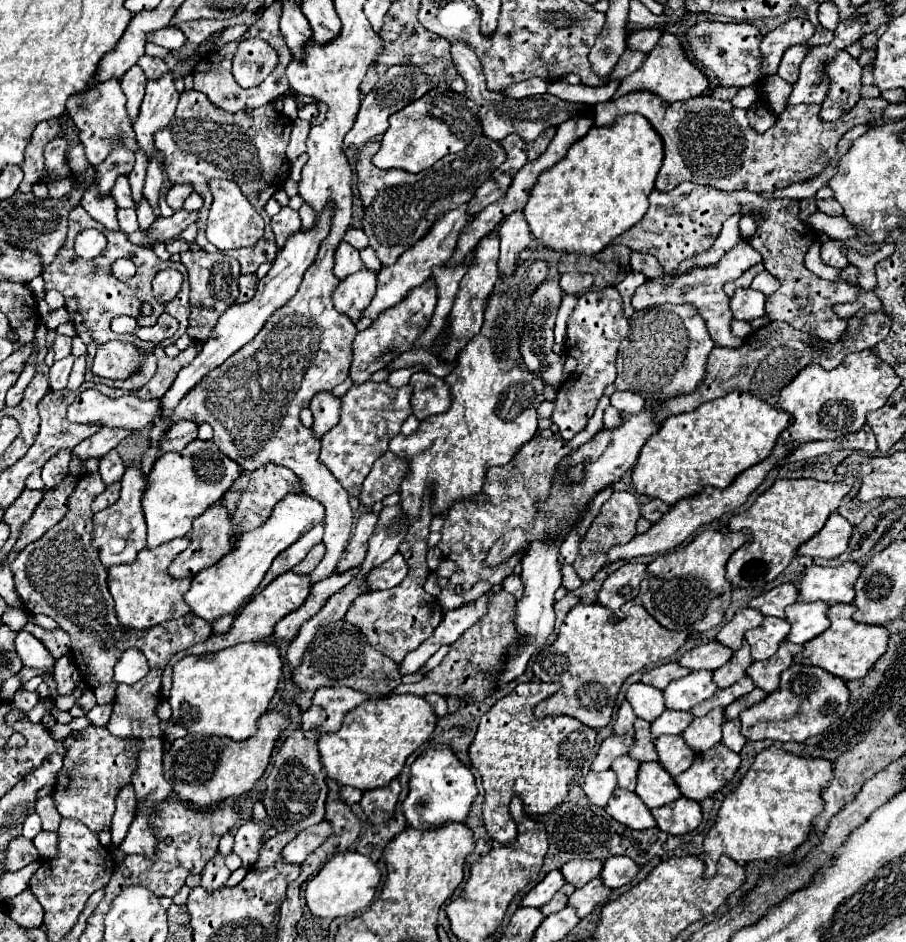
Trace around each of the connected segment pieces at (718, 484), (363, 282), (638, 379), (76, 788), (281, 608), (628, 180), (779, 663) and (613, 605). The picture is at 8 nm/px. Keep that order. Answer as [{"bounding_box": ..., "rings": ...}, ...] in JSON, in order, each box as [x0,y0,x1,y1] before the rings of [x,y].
[{"bounding_box":[632,390,792,506],"rings":[[[734,390],[724,398],[710,400],[706,404],[700,404],[692,412],[684,412],[680,416],[670,416],[662,422],[660,430],[652,434],[646,444],[640,450],[640,458],[632,470],[632,482],[640,494],[660,498],[664,504],[672,506],[682,498],[698,494],[704,486],[714,488],[726,488],[740,472],[748,470],[750,466],[762,462],[770,456],[778,436],[782,430],[786,430],[792,424],[792,416],[776,406],[770,406],[768,402],[748,394]]]},{"bounding_box":[334,268,376,322],"rings":[[[368,268],[342,280],[334,290],[334,306],[340,310],[340,314],[346,314],[358,322],[362,318],[362,310],[366,310],[370,304],[370,298],[374,298],[374,282],[376,274]]]},{"bounding_box":[616,304,714,402],"rings":[[[662,304],[634,312],[628,322],[630,334],[622,340],[616,360],[616,390],[638,392],[646,402],[664,402],[694,392],[704,378],[706,360],[714,348],[706,322],[698,310],[690,304]]]},{"bounding_box":[52,726,136,832],"rings":[[[90,726],[82,730],[80,738],[66,738],[66,758],[58,772],[58,782],[52,790],[58,812],[64,818],[74,818],[94,832],[110,826],[114,814],[114,800],[124,784],[130,784],[130,776],[136,770],[136,740],[122,740],[112,736],[106,728]]]},{"bounding_box":[162,572,312,700],"rings":[[[286,572],[286,574],[278,576],[272,584],[268,584],[268,586],[264,588],[264,592],[260,592],[252,602],[248,602],[248,604],[242,608],[242,612],[236,616],[236,620],[234,620],[230,632],[226,632],[226,634],[214,634],[214,636],[210,636],[206,642],[202,642],[202,644],[198,644],[198,646],[192,646],[190,650],[178,652],[171,658],[162,674],[162,697],[166,700],[169,698],[172,687],[173,666],[184,656],[200,656],[208,654],[208,652],[218,652],[218,650],[222,650],[222,648],[236,646],[236,644],[240,644],[240,642],[260,642],[260,640],[266,640],[268,636],[272,636],[274,626],[276,626],[278,620],[282,620],[286,614],[298,610],[298,606],[304,604],[304,600],[306,600],[308,594],[310,594],[310,588],[312,588],[310,576],[298,576],[298,574],[294,574],[294,572]]]},{"bounding_box":[524,114,664,254],"rings":[[[626,114],[626,116],[622,116],[618,122],[606,126],[606,128],[604,128],[604,126],[592,126],[590,132],[588,132],[584,138],[580,138],[578,142],[574,142],[574,144],[568,148],[568,152],[566,152],[566,156],[564,156],[562,160],[558,160],[554,166],[550,166],[550,170],[544,170],[542,178],[538,178],[538,186],[534,186],[534,194],[530,194],[528,204],[526,204],[526,208],[524,208],[524,218],[526,218],[528,226],[530,226],[530,232],[534,234],[534,238],[536,238],[538,242],[542,242],[544,246],[554,248],[554,250],[576,252],[576,254],[598,254],[598,252],[604,250],[616,236],[620,236],[622,232],[630,230],[630,226],[638,224],[640,218],[646,214],[646,210],[648,210],[648,196],[650,196],[650,192],[654,190],[654,180],[656,180],[656,174],[658,174],[658,170],[660,170],[660,166],[662,166],[662,158],[664,158],[662,138],[660,138],[660,134],[650,126],[650,122],[648,122],[644,116],[640,116],[640,114]]]},{"bounding_box":[746,642,802,692],"rings":[[[782,642],[776,650],[776,654],[768,660],[762,662],[752,662],[746,668],[746,676],[752,678],[756,688],[762,688],[764,692],[774,692],[778,688],[780,682],[780,674],[790,668],[794,654],[798,654],[802,650],[802,646],[792,644],[792,642]]]},{"bounding_box":[598,562,648,620],"rings":[[[638,562],[624,564],[604,582],[600,596],[598,596],[600,604],[610,608],[616,614],[616,618],[620,620],[624,616],[620,610],[622,604],[626,604],[628,600],[634,600],[638,596],[638,586],[646,576],[648,576],[646,564],[638,564]]]}]

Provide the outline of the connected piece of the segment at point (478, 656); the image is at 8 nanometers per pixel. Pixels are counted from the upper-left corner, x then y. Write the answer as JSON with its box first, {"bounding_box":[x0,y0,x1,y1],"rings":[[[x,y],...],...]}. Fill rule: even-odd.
{"bounding_box":[394,590,516,702],"rings":[[[504,590],[492,596],[486,616],[482,616],[474,626],[470,626],[452,646],[446,658],[430,670],[420,682],[416,684],[400,684],[394,692],[396,694],[416,694],[426,696],[430,692],[442,696],[458,696],[466,698],[468,702],[480,702],[490,696],[498,672],[502,670],[502,654],[516,642],[516,628],[514,628],[514,608],[516,598]]]}

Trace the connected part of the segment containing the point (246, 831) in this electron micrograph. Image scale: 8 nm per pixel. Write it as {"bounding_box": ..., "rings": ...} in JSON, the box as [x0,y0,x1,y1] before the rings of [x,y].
{"bounding_box":[234,820,270,868],"rings":[[[250,820],[248,824],[240,826],[234,834],[234,852],[242,858],[242,866],[250,868],[260,854],[262,848],[262,834],[270,828],[268,820],[256,824],[254,820]]]}

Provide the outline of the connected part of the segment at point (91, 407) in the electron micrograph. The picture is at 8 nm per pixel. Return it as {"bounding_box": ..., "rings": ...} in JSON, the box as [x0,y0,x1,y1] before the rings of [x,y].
{"bounding_box":[66,390,160,430],"rings":[[[84,390],[82,396],[76,398],[76,402],[72,402],[68,406],[68,414],[66,418],[70,422],[78,422],[78,424],[100,424],[100,426],[108,426],[108,428],[130,428],[130,430],[142,430],[146,426],[150,426],[154,422],[154,418],[158,416],[160,410],[160,400],[140,400],[134,394],[126,394],[118,400],[112,400],[96,390]]]}

